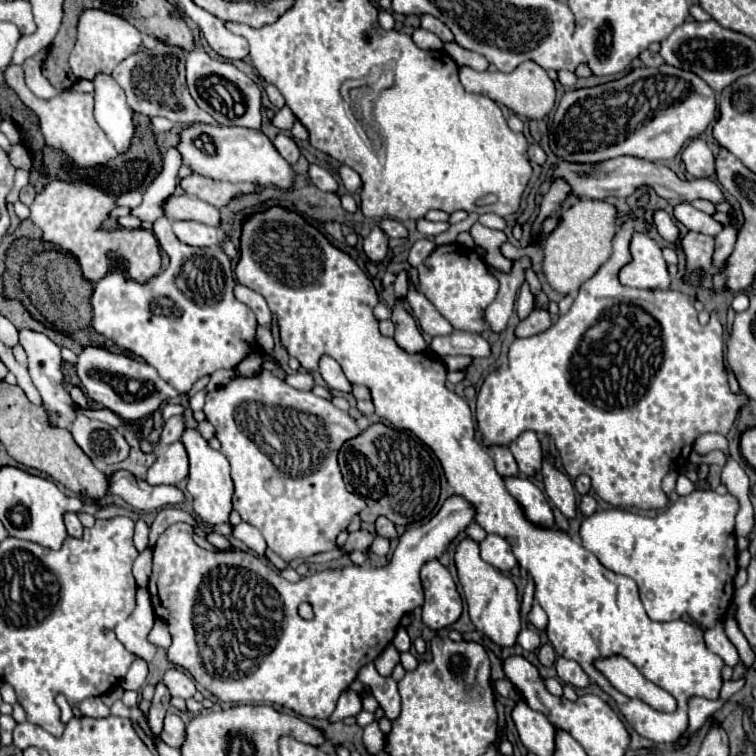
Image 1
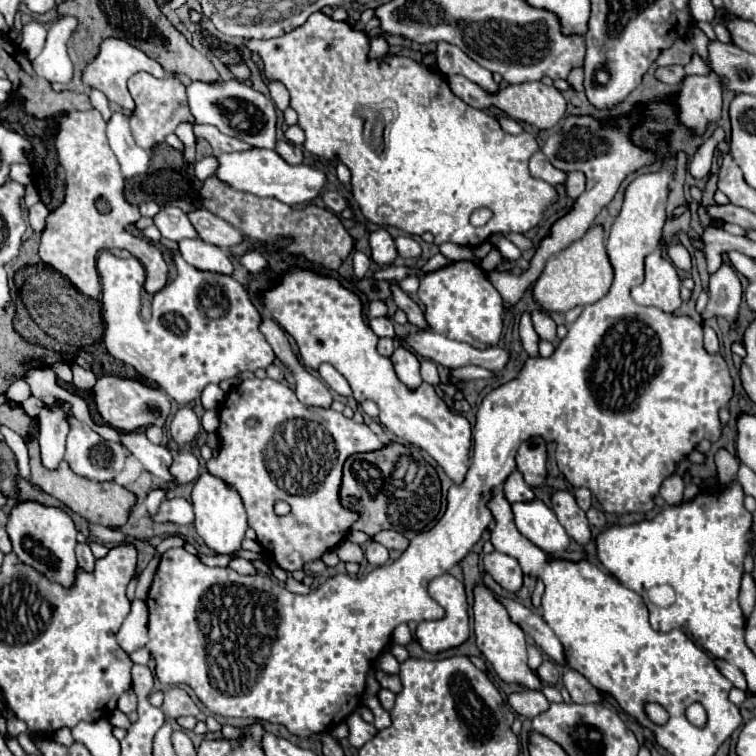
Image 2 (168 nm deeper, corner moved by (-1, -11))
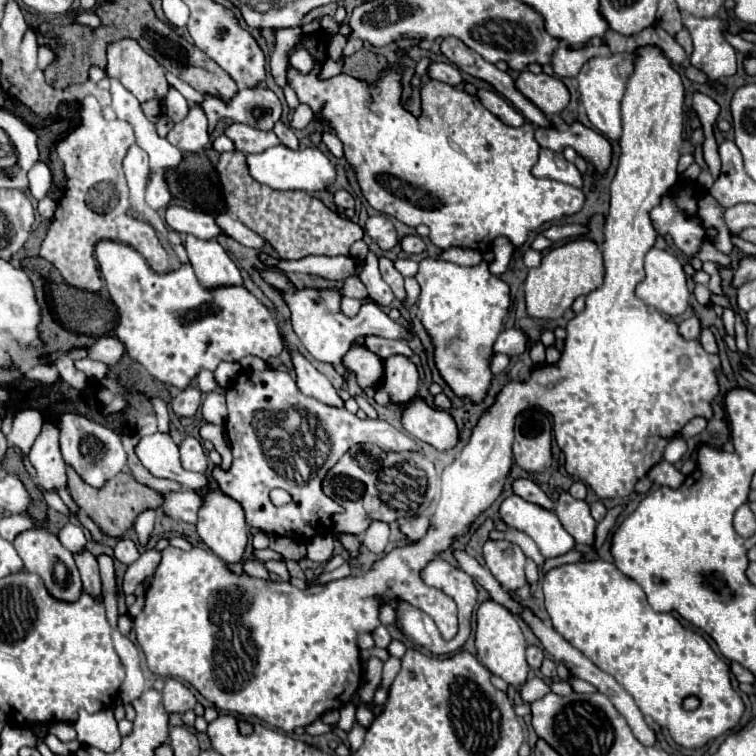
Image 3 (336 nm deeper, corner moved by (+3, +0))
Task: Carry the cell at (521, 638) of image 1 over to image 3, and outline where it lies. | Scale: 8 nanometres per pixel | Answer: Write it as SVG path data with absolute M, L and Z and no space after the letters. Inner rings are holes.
M528 646L526 648L526 660L528 660L530 668L540 668L540 664L544 660L544 650L538 646Z

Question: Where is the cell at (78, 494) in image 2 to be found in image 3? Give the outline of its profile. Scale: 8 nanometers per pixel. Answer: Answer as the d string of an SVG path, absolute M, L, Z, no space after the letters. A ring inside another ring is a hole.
M66 466L66 474L68 474L68 492L72 496L72 500L100 526L100 530L108 536L122 536L136 520L136 516L146 510L146 508L160 508L162 504L162 496L156 494L154 490L146 488L144 484L138 484L134 480L134 476L130 476L128 472L120 472L118 476L110 478L102 488L90 488L88 484L82 484L82 478L78 476L78 472L74 472L74 468Z

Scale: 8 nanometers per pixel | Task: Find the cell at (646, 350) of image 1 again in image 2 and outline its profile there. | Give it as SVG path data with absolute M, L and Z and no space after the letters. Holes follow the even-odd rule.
M666 157L664 163L662 163L662 171L638 175L626 187L622 209L620 209L618 217L614 219L614 223L610 227L610 235L608 235L608 243L606 243L606 253L608 253L608 259L610 259L612 269L614 269L614 281L612 281L612 287L610 287L608 295L602 297L598 303L592 303L592 305L584 307L582 315L572 325L568 325L568 335L562 339L562 343L558 345L558 349L554 351L552 357L548 357L548 359L544 359L544 357L528 359L524 369L520 371L520 377L516 377L510 383L504 383L504 385L496 387L482 401L482 405L478 409L478 415L476 415L476 425L474 425L474 455L470 459L470 467L468 467L468 473L466 473L464 481L458 483L458 485L454 483L448 489L448 509L446 509L444 517L430 531L426 531L422 535L416 535L410 541L410 547L394 563L388 563L388 565L382 565L382 567L370 571L368 577L364 577L364 579L352 579L350 575L334 575L324 585L314 589L312 593L296 595L296 593L290 593L286 587L274 583L268 575L246 577L246 575L240 575L240 573L232 571L230 567L206 567L206 565L202 565L198 561L196 555L184 551L182 547L168 549L164 553L162 561L160 561L160 567L158 567L158 571L154 575L154 581L152 581L148 599L146 599L146 605L148 605L148 611L150 611L146 647L148 647L148 651L152 653L152 657L156 661L156 675L160 679L160 683L164 683L164 685L188 685L194 691L194 695L212 713L222 715L222 717L240 717L240 719L252 719L252 721L278 723L278 725L284 725L296 737L310 737L310 735L316 735L316 733L330 731L334 725L342 723L350 713L354 713L360 707L362 697L364 697L364 689L366 689L368 671L376 663L376 659L382 653L384 645L388 645L392 641L394 627L400 625L400 623L406 623L406 621L416 621L418 623L418 621L436 621L436 619L444 617L444 609L428 595L428 583L430 583L430 579L446 573L450 567L454 567L458 561L462 561L470 553L470 549L480 541L482 533L492 523L492 513L488 509L488 501L492 497L492 491L496 487L500 487L508 479L508 475L516 469L514 457L516 457L516 451L518 451L520 443L524 439L534 437L534 435L542 435L544 439L556 441L556 445L558 445L556 447L558 469L564 473L564 477L568 479L568 483L572 487L576 487L576 489L578 487L588 487L592 491L592 495L598 499L598 503L604 507L606 513L634 513L634 511L646 513L646 511L650 511L654 507L652 497L658 495L658 489L660 489L662 481L668 479L676 471L676 465L684 457L688 457L688 453L702 439L708 439L712 443L720 439L722 425L720 425L720 419L718 419L718 411L732 397L732 379L730 379L728 365L722 359L722 355L708 355L706 353L706 349L702 345L702 327L696 321L692 321L690 317L672 317L672 315L666 315L666 313L658 313L658 309L646 309L646 307L634 303L632 297L630 297L630 289L634 285L640 285L642 279L644 279L644 259L646 259L646 255L650 255L660 243L662 229L664 229L664 223L666 223L666 201L668 201L668 193L670 193L670 183L674 181L674 169L676 169L676 159Z

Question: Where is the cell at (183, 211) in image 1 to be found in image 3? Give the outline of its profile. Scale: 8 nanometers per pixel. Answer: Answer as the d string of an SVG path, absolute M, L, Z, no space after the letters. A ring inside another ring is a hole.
M226 210L216 216L216 224L220 226L220 230L222 230L226 236L234 238L236 242L240 242L240 244L244 244L244 246L248 246L248 248L260 250L260 248L264 246L264 240L262 240L256 232L252 232L250 228L246 228L240 220L232 218Z

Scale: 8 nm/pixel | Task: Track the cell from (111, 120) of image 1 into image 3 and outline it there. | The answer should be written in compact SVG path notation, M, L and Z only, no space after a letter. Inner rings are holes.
M136 144L128 148L126 156L124 156L124 174L128 180L128 188L130 188L130 200L132 200L132 208L136 212L144 212L146 202L144 202L144 192L146 192L146 184L148 184L148 164L146 164L146 152L142 152Z

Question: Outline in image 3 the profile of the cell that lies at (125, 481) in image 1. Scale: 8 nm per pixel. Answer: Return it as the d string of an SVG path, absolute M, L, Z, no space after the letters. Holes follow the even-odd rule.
M180 490L180 492L164 494L164 502L160 510L170 518L196 524L198 508L200 508L200 496L194 490Z

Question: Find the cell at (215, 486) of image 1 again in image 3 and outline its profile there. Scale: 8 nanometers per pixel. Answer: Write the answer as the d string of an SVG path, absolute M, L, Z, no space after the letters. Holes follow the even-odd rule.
M208 490L204 496L202 496L202 506L198 510L198 522L196 522L196 530L198 530L198 536L200 540L224 562L240 562L242 556L244 556L244 550L246 550L246 544L248 544L248 526L246 526L246 520L244 520L244 512L242 512L242 506L222 494L220 490Z

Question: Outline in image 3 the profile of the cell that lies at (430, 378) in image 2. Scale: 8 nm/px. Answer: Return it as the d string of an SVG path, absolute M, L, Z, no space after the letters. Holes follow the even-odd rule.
M366 336L364 344L366 344L368 350L376 352L384 360L392 354L404 354L406 357L414 354L404 340L388 340L388 338L380 338L380 336Z

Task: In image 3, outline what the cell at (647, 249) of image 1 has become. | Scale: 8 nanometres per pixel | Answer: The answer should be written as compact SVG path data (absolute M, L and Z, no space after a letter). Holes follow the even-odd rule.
M650 248L644 270L646 278L636 286L636 296L662 314L682 314L690 302L690 292L678 258L666 250Z

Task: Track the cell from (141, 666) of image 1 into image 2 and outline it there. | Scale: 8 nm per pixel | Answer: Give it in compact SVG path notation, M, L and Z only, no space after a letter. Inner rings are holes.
M128 689L128 691L122 693L122 697L118 699L118 709L122 713L126 713L126 715L132 713L132 711L136 711L136 693L132 689Z

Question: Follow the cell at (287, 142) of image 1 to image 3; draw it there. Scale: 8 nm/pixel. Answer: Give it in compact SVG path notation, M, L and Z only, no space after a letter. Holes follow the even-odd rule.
M278 122L278 124L274 126L274 134L278 136L278 140L280 140L286 148L290 148L290 150L298 150L298 138L296 138L296 134L292 132L290 126Z

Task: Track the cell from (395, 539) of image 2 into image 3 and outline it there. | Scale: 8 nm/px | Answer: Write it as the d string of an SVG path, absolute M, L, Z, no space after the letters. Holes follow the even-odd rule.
M414 518L414 522L402 522L400 524L400 532L408 538L408 540L418 540L426 534L428 528L428 518Z

